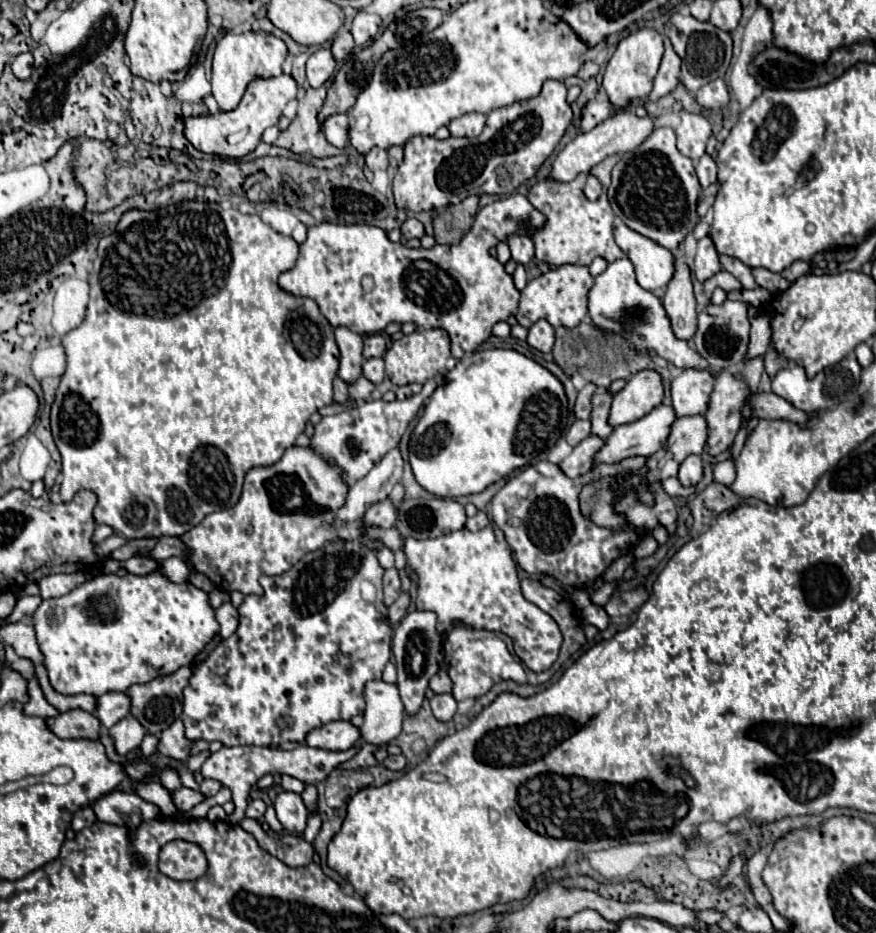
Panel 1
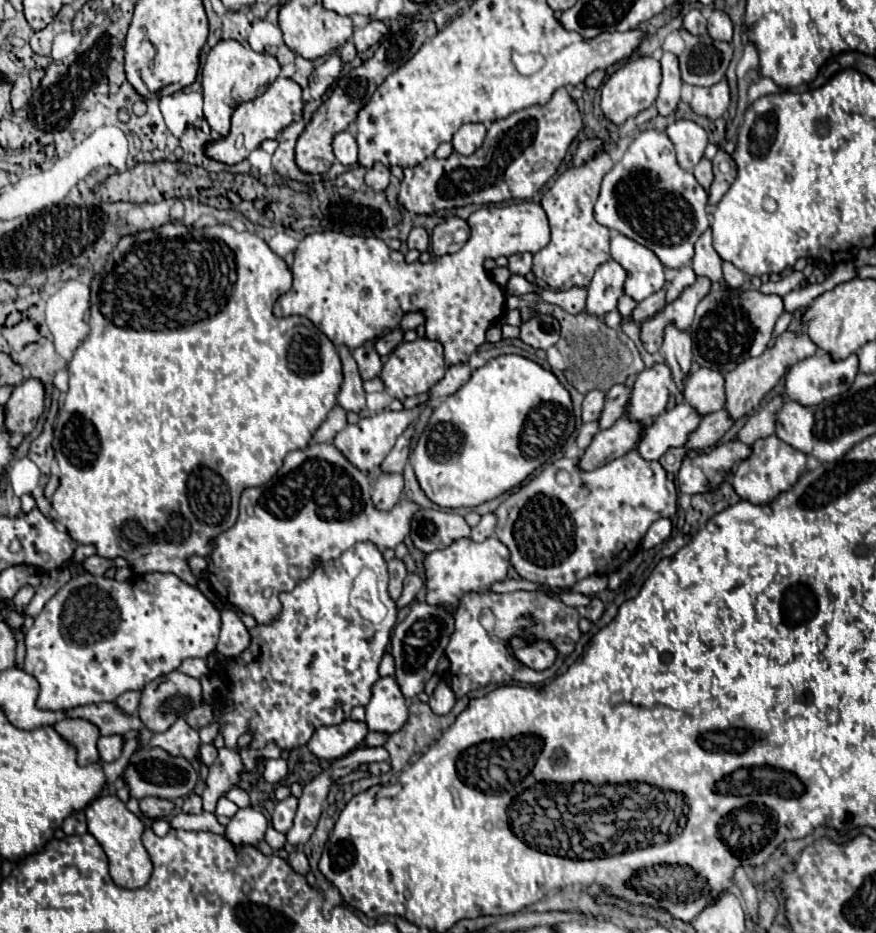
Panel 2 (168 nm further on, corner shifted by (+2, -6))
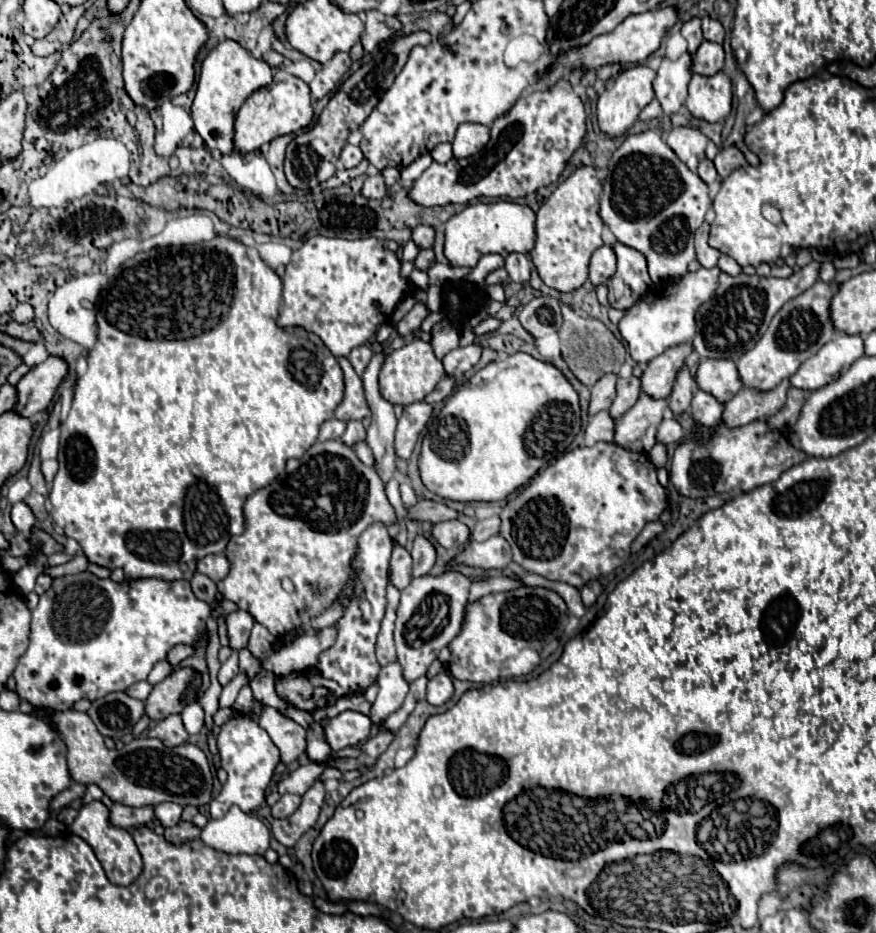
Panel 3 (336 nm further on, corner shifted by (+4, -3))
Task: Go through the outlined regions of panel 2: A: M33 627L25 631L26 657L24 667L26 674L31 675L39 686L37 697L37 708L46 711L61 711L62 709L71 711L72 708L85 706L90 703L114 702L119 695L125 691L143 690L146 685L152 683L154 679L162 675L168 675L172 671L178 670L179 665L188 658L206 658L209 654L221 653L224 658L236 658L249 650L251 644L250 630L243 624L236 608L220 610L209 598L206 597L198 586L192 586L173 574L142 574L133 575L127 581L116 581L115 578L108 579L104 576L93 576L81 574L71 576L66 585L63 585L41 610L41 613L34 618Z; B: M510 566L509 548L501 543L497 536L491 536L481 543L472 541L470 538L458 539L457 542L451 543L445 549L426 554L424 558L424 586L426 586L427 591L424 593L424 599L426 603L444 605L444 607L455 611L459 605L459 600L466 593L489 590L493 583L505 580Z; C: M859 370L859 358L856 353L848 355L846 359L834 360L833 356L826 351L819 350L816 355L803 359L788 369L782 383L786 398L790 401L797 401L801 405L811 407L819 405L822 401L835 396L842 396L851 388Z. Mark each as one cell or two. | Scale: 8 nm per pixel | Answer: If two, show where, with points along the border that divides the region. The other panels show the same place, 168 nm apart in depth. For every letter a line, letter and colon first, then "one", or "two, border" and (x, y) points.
A: two, border (221, 611), (219, 630), (216, 649)
B: one
C: one

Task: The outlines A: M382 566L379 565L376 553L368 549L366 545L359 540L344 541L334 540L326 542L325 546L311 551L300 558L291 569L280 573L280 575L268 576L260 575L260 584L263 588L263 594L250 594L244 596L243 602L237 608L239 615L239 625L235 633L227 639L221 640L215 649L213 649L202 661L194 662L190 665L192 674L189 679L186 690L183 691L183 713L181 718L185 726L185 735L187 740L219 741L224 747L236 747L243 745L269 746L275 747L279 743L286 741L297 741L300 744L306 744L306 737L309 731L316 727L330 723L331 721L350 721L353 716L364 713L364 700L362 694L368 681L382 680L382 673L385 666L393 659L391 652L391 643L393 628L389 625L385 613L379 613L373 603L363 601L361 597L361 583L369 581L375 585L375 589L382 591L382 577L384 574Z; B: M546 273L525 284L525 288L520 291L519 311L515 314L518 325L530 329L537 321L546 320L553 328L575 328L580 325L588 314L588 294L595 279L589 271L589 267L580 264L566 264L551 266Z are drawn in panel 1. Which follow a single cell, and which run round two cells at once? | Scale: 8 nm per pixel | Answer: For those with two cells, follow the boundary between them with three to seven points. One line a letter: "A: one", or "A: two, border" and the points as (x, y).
A: one
B: one

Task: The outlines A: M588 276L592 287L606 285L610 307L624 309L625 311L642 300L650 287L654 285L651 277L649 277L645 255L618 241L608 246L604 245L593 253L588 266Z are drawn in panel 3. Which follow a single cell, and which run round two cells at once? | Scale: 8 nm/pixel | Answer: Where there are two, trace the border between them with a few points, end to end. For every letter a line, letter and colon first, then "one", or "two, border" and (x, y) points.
A: two, border (610, 245), (615, 256), (615, 271), (606, 284)

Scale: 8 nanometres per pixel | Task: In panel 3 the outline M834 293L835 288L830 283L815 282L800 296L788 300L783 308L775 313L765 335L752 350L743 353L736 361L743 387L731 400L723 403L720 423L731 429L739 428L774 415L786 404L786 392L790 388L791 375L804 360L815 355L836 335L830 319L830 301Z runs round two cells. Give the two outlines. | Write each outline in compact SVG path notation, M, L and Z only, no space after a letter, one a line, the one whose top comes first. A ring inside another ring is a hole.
M815 282L800 296L788 300L783 308L775 313L765 335L752 350L743 353L736 361L743 387L769 392L783 380L789 379L804 360L811 358L827 342L834 339L836 330L830 319L830 301L834 293L835 288L830 283Z
M790 380L780 382L769 392L759 392L756 389L741 387L731 400L723 403L720 423L729 428L739 428L772 416L786 404L786 392L790 388Z

